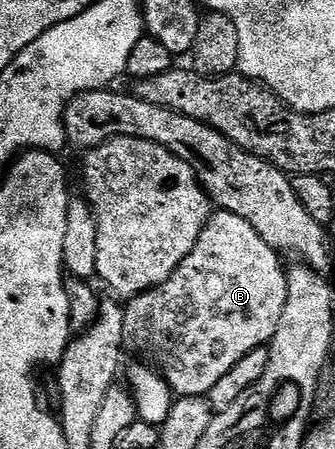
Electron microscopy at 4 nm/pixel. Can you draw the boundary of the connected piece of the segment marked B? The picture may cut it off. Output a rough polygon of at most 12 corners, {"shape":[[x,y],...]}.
{"shape":[[216,209],[165,284],[126,303],[124,347],[206,396],[267,346],[287,270]]}

